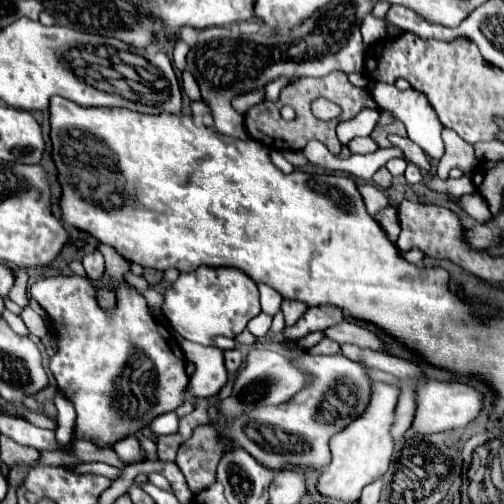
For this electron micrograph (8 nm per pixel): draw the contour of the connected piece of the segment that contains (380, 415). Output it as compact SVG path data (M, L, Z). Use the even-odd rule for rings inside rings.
M374 382L372 398L366 412L358 420L354 420L346 430L330 438L332 462L320 474L316 484L322 496L330 496L340 502L358 502L362 488L372 484L376 478L380 478L388 470L390 456L392 456L390 426L394 422L394 406L396 406L398 394L400 394L398 388L382 382Z

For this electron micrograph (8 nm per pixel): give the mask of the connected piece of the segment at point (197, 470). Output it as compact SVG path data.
M212 424L198 426L192 438L188 438L178 448L175 462L185 476L192 494L200 494L216 482L216 464L220 458L222 436Z

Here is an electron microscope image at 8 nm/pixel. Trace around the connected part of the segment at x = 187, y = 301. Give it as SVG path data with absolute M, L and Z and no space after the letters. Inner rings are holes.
M200 266L188 274L180 274L178 280L164 292L162 310L178 334L190 342L210 346L214 336L234 338L246 328L250 318L260 314L258 288L256 282L238 268Z

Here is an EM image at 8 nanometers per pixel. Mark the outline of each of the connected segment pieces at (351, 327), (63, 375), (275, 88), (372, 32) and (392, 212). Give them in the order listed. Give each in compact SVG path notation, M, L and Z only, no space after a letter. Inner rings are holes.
M344 320L344 322L336 324L336 326L326 328L326 330L324 330L324 336L330 338L330 340L334 340L334 342L338 342L338 344L350 342L350 344L356 344L356 346L360 346L360 348L380 350L380 346L382 346L380 338L378 338L374 332L368 332L368 330L356 326L356 324L352 324L352 322L348 322L348 320Z
M100 244L97 249L106 258L102 284L116 292L114 308L104 310L98 306L98 288L86 276L50 276L34 282L30 294L48 312L54 326L58 350L50 358L50 372L58 382L58 390L62 390L62 394L74 404L78 412L74 436L90 442L98 440L108 448L114 442L148 428L156 416L176 410L184 402L190 378L186 374L186 358L180 344L176 344L174 336L162 322L154 320L148 310L146 298L138 290L128 286L124 276L126 272L130 272L130 262L126 264L126 260L120 258L120 254L112 246Z
M278 78L278 80L270 82L270 84L266 86L266 98L264 98L264 100L276 100L278 94L280 94L280 90L282 90L286 84L288 84L286 78ZM280 80L282 80L282 82L280 82Z
M370 14L364 18L362 26L362 38L364 38L364 44L374 44L374 40L382 40L384 38L384 22L382 20L376 20L374 16L370 18Z
M388 206L388 208L382 210L380 214L376 214L376 220L378 220L378 224L384 228L386 236L388 236L392 242L396 242L398 232L400 232L400 222L398 222L398 212L396 212L396 208L394 208L394 206Z

